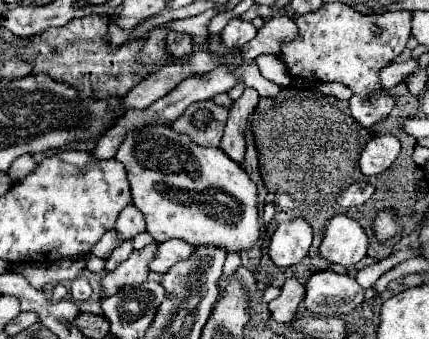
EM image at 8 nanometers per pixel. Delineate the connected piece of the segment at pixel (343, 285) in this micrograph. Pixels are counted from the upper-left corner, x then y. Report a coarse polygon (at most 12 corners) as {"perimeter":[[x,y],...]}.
{"perimeter":[[314,272],[304,304],[316,314],[348,314],[364,288],[346,274]]}

